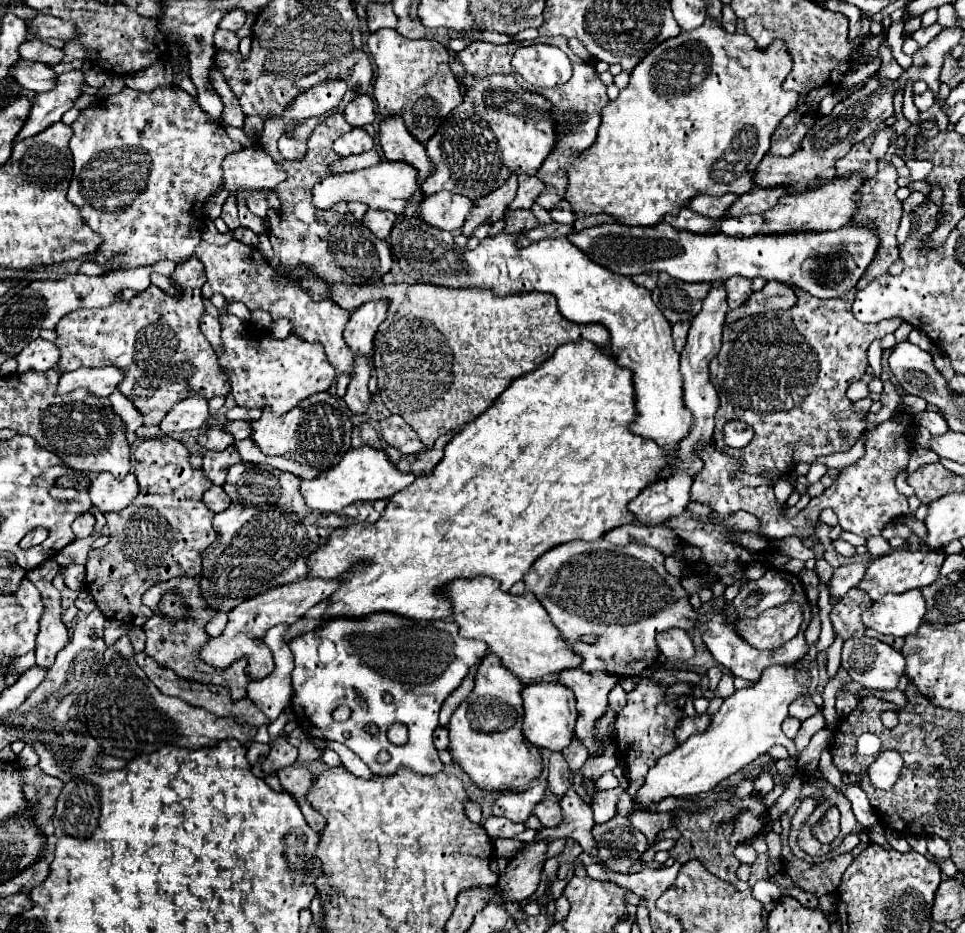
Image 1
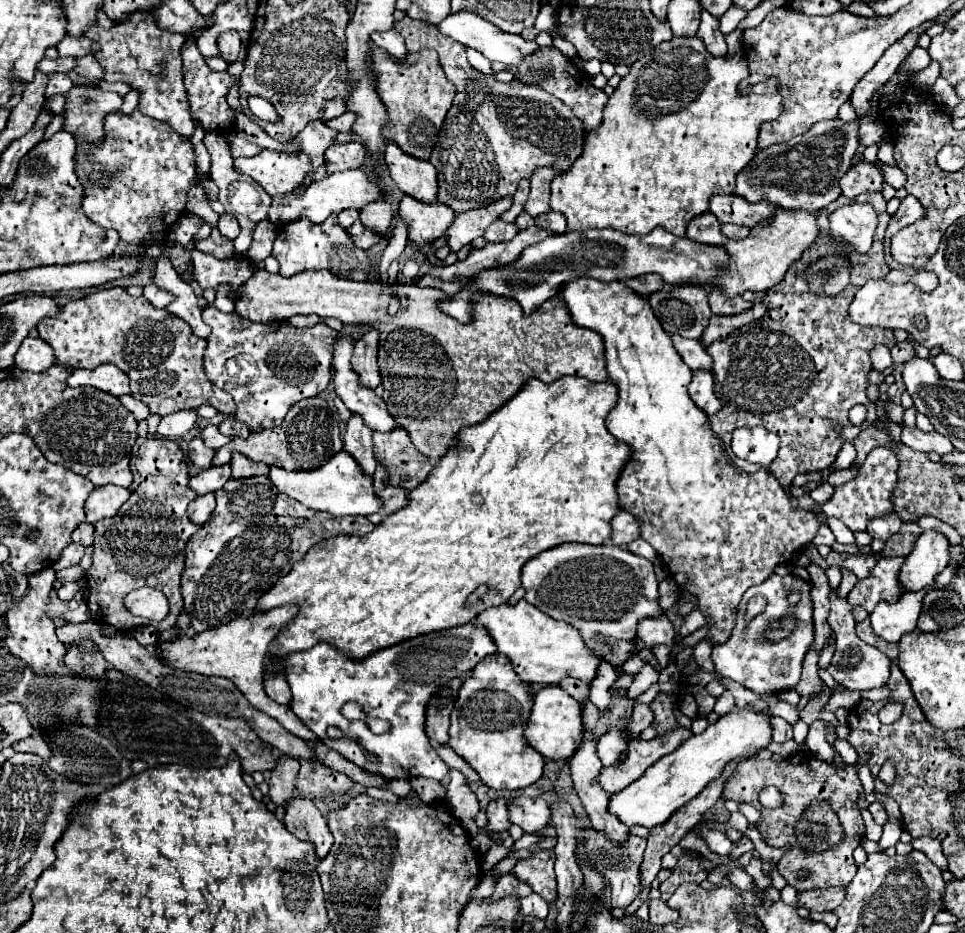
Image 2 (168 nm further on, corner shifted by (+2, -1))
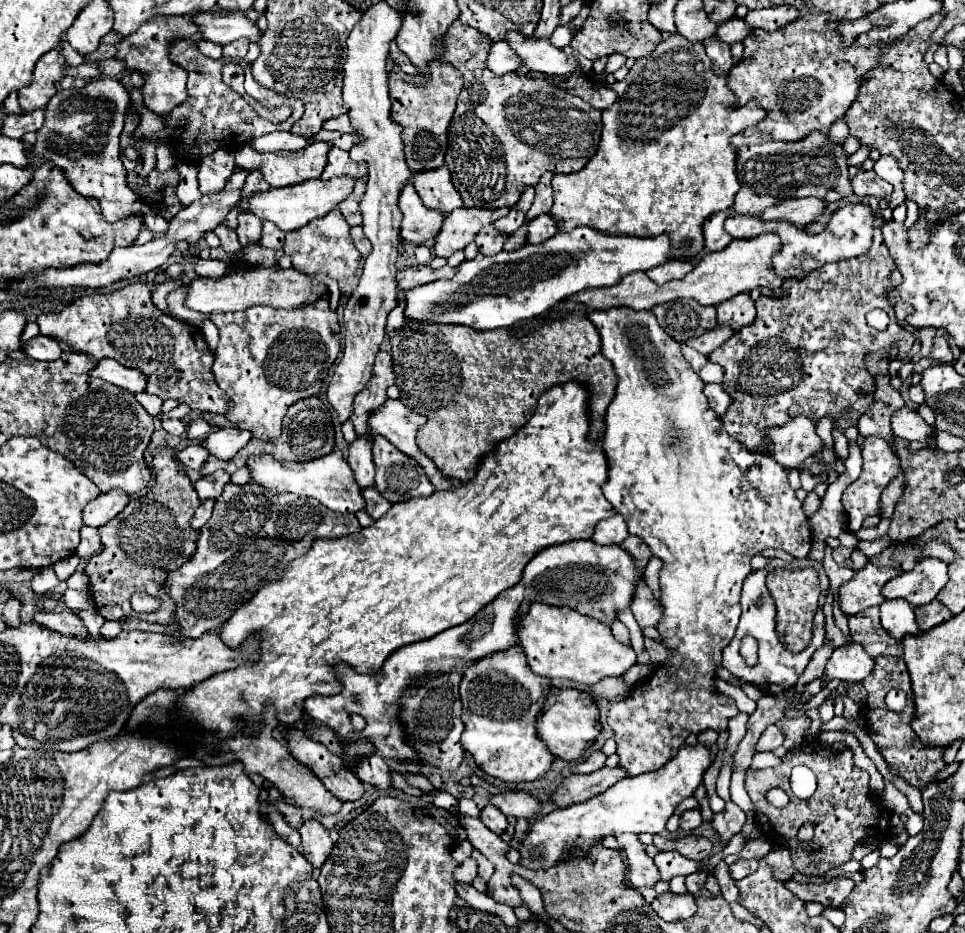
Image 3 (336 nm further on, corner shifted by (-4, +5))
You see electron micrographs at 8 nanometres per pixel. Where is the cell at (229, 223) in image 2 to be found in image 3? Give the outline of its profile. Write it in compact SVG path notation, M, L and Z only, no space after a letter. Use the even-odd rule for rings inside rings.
M239 213L239 227L237 227L237 235L239 235L239 241L241 241L243 245L257 243L257 241L261 239L261 227L263 227L263 223L261 223L255 215Z

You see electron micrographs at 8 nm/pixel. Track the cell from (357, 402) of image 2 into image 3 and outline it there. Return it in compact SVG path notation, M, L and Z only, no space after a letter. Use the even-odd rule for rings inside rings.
M389 399L381 409L371 413L369 417L369 425L373 433L383 435L391 443L395 443L395 447L401 453L413 457L425 469L425 475L429 477L429 481L437 491L449 491L453 489L451 479L445 479L443 473L435 467L435 463L415 443L415 435L419 427L425 423L427 417L411 411L407 405L403 405L397 399Z

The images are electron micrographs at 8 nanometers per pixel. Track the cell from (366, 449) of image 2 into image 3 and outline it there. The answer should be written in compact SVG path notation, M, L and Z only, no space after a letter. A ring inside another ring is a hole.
M359 437L349 445L349 459L355 473L355 481L361 485L361 489L375 485L375 465L373 465L373 453L371 453L371 437Z

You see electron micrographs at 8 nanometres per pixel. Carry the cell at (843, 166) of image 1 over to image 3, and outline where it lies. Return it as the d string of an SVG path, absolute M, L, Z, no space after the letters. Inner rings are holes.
M859 169L857 175L851 179L851 185L853 185L853 193L857 197L877 197L877 199L887 199L891 193L893 193L893 185L879 179L875 175L875 171L863 171Z

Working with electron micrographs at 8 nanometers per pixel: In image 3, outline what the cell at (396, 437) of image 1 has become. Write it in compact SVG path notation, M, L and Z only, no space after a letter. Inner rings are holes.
M381 435L373 439L373 461L375 487L393 505L415 497L429 497L435 491L423 467Z

